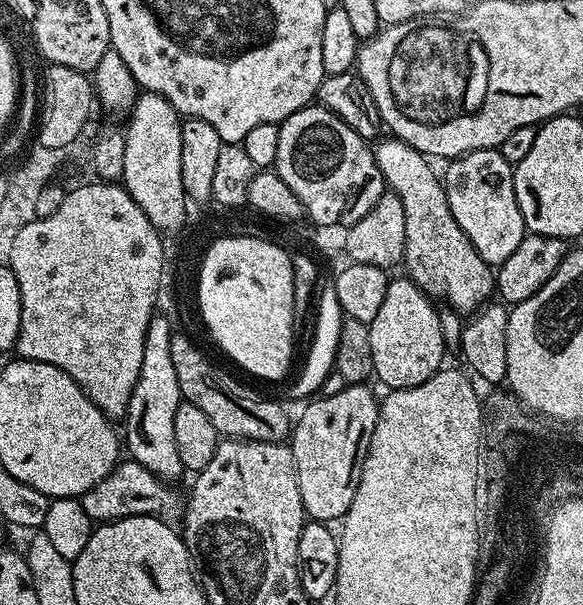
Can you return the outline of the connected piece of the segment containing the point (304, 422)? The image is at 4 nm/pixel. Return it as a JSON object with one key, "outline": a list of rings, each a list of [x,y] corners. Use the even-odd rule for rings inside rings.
{"outline":[[[349,384],[337,396],[319,396],[308,401],[289,434],[297,484],[308,519],[335,524],[353,504],[361,468],[373,428],[377,428],[380,399],[367,384]],[[316,401],[316,402],[315,402]]]}

